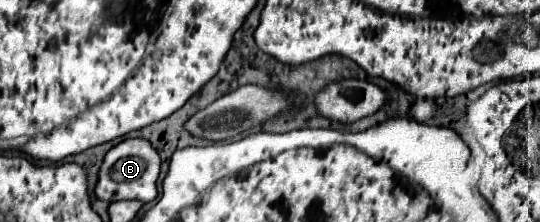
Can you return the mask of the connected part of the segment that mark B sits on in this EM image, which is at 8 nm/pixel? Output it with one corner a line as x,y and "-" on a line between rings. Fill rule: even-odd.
128,138
116,144
104,158
100,166
100,180
96,186
96,196
100,200
140,200
152,202
158,198
158,178
160,178
162,158
158,150
144,138

